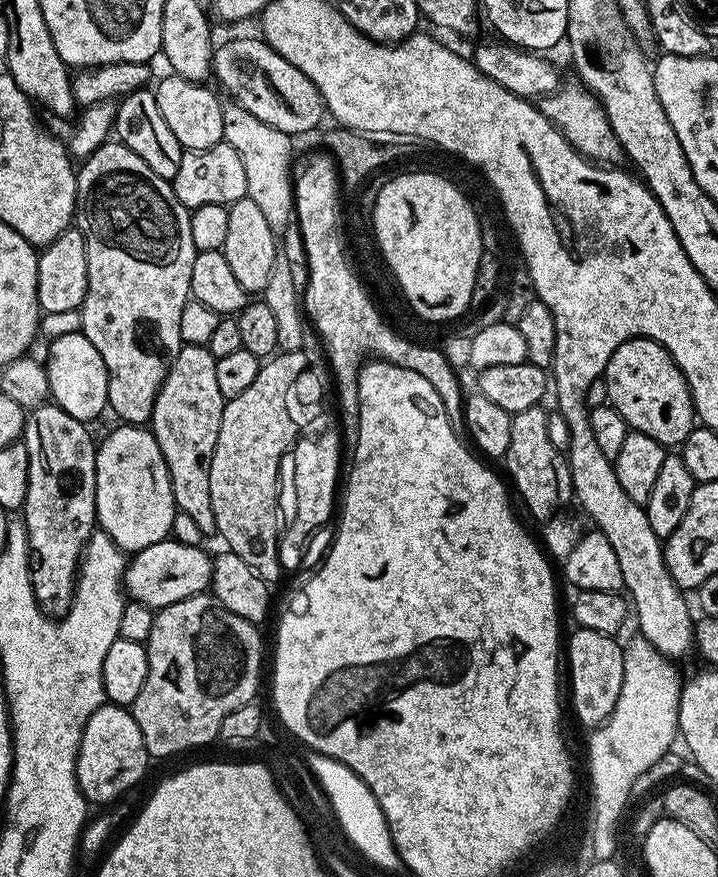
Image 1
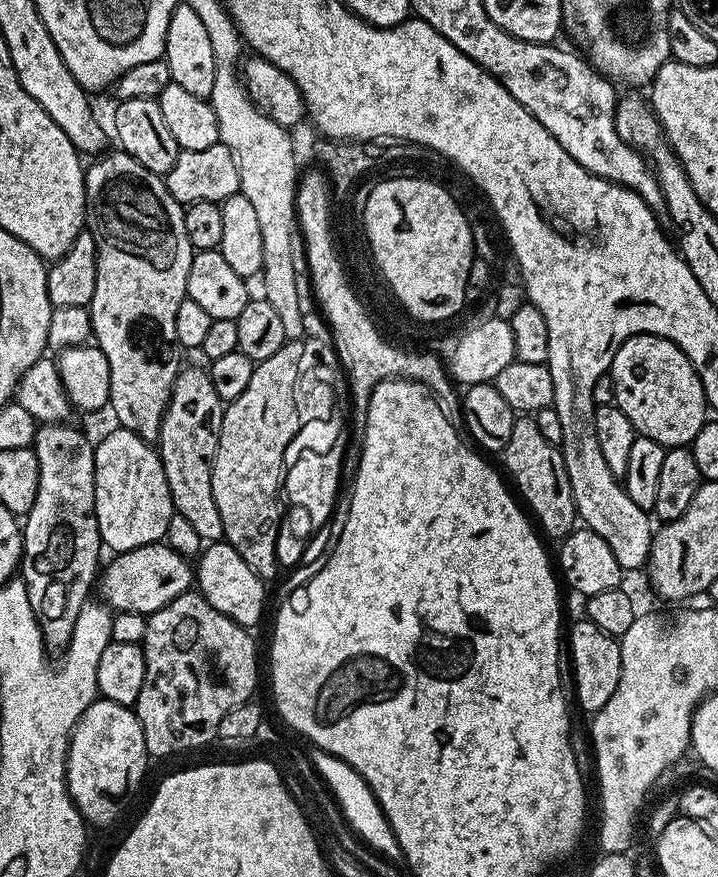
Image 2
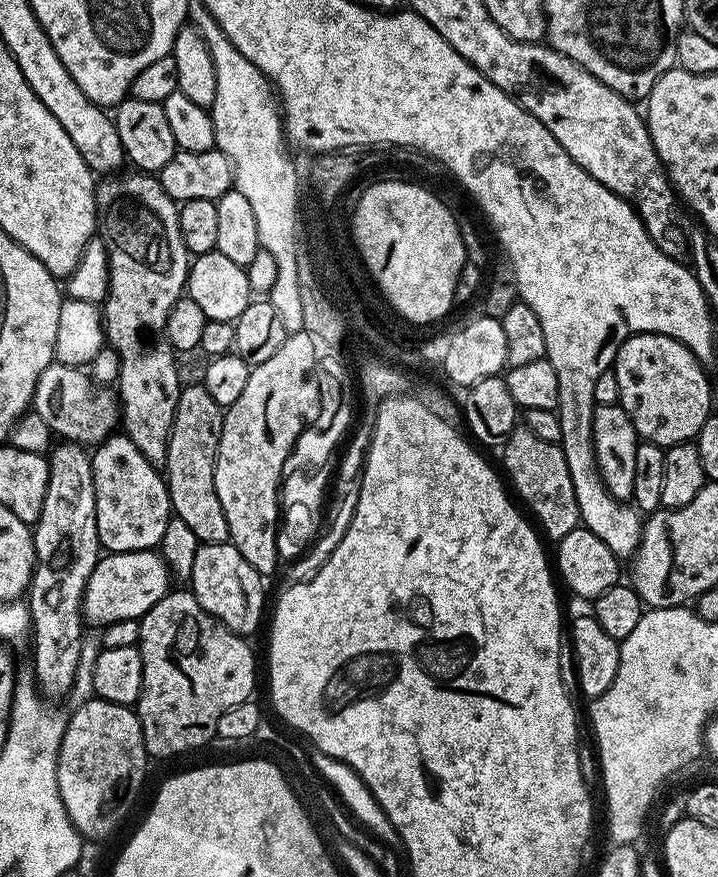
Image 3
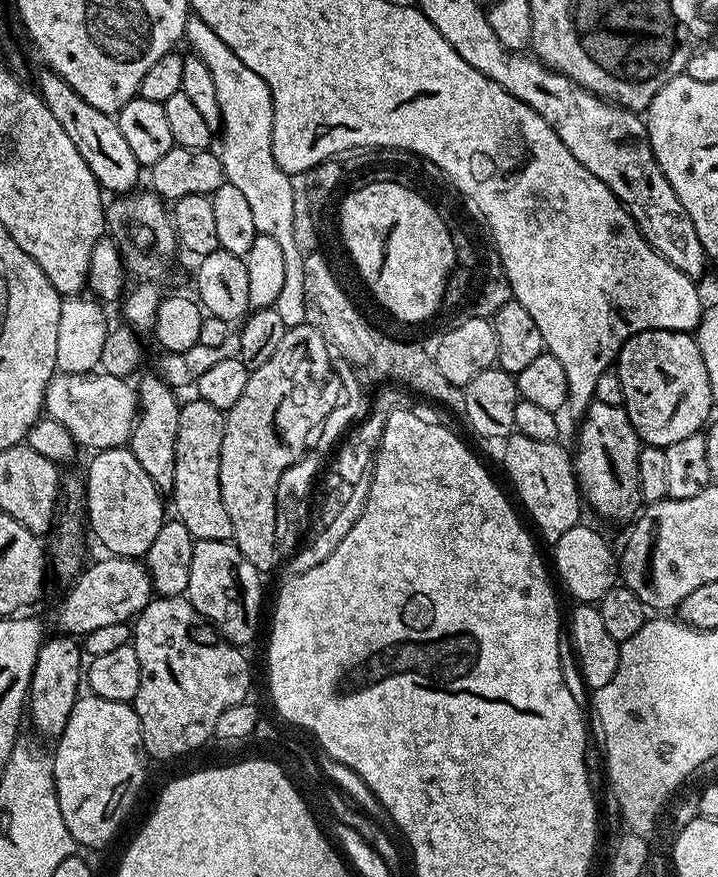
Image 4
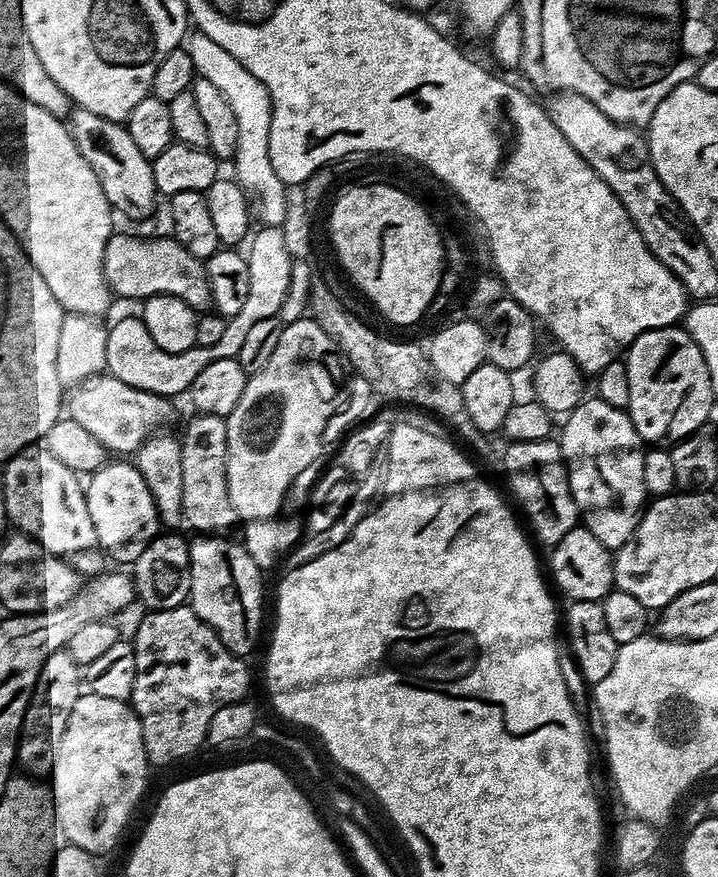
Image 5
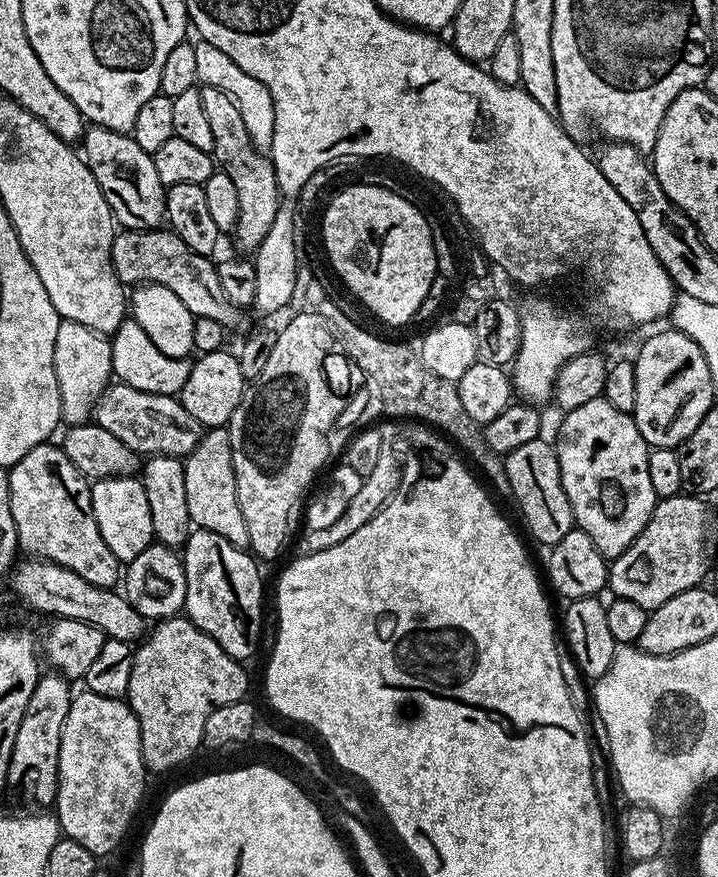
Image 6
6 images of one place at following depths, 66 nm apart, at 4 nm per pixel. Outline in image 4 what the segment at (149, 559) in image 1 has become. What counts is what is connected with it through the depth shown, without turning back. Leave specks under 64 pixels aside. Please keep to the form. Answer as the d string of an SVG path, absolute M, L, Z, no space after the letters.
M114 555L104 559L108 560L89 563L71 581L72 589L65 594L60 613L56 616L61 633L83 638L94 630L102 630L102 626L128 624L153 599L152 579L148 577L147 567L139 559Z

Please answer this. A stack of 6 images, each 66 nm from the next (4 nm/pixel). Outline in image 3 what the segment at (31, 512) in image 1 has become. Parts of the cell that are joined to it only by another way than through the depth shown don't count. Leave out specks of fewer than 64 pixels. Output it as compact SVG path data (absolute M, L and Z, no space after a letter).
M53 443L47 458L48 485L40 516L32 528L36 565L32 567L26 603L28 613L32 615L30 668L36 686L41 696L60 702L63 696L71 693L72 683L76 680L82 646L86 643L82 623L84 591L90 574L94 574L94 566L100 561L102 549L96 521L92 457L85 445Z

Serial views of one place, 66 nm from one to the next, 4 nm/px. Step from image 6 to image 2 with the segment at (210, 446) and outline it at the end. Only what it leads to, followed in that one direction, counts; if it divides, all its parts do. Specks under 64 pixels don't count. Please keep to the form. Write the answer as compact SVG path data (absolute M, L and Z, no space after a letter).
M181 367L172 387L168 409L162 418L158 441L160 461L166 470L166 482L170 486L175 515L188 519L190 527L198 533L202 542L224 540L222 518L218 515L218 506L214 502L212 463L218 450L225 407L226 401L218 398L212 373L207 367Z

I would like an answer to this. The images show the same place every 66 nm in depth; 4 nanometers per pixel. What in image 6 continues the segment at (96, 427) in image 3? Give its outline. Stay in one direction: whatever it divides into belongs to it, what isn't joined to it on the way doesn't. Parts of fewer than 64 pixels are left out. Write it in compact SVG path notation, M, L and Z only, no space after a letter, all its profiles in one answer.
M121 382L113 383L100 397L94 409L94 420L138 454L186 458L194 446L198 446L202 435L202 425L187 412L175 395L146 393Z

